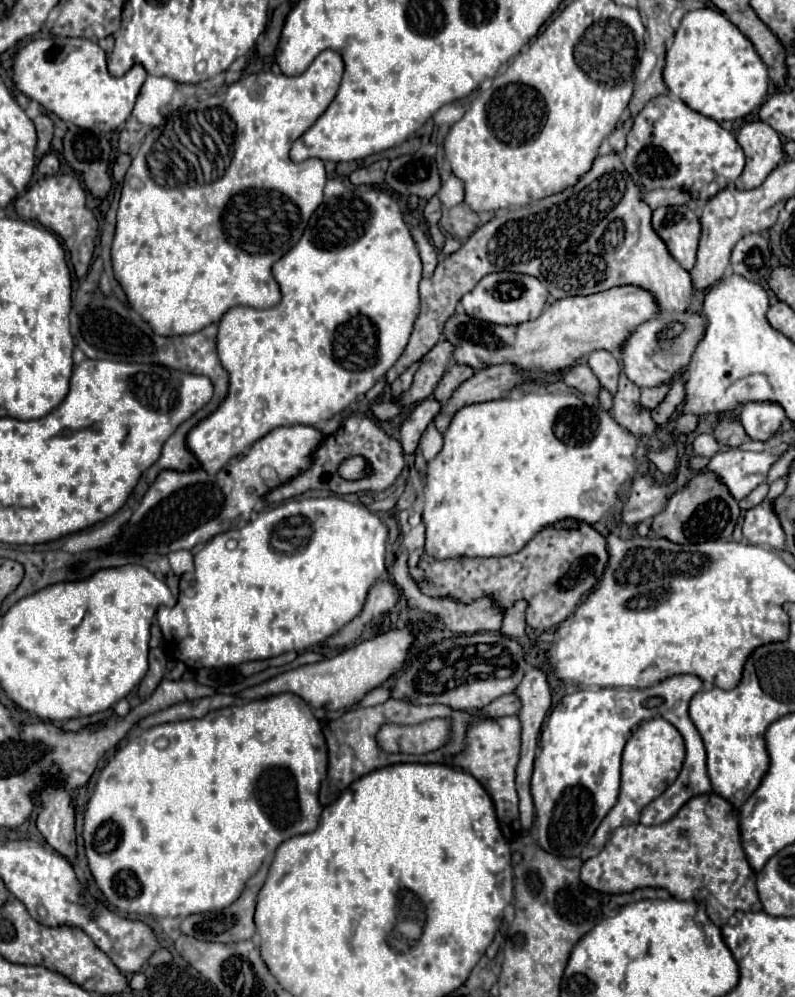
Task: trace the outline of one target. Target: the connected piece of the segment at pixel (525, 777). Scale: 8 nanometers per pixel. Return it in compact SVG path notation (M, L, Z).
M531 669L527 671L527 675L523 677L521 685L517 685L515 695L521 703L521 709L517 713L519 721L521 721L521 759L517 765L517 793L519 793L519 811L521 811L521 825L523 831L527 831L533 825L533 799L531 799L531 771L533 771L533 757L535 757L535 749L537 749L537 735L541 731L541 725L551 709L551 691L547 685L547 677L541 669Z

